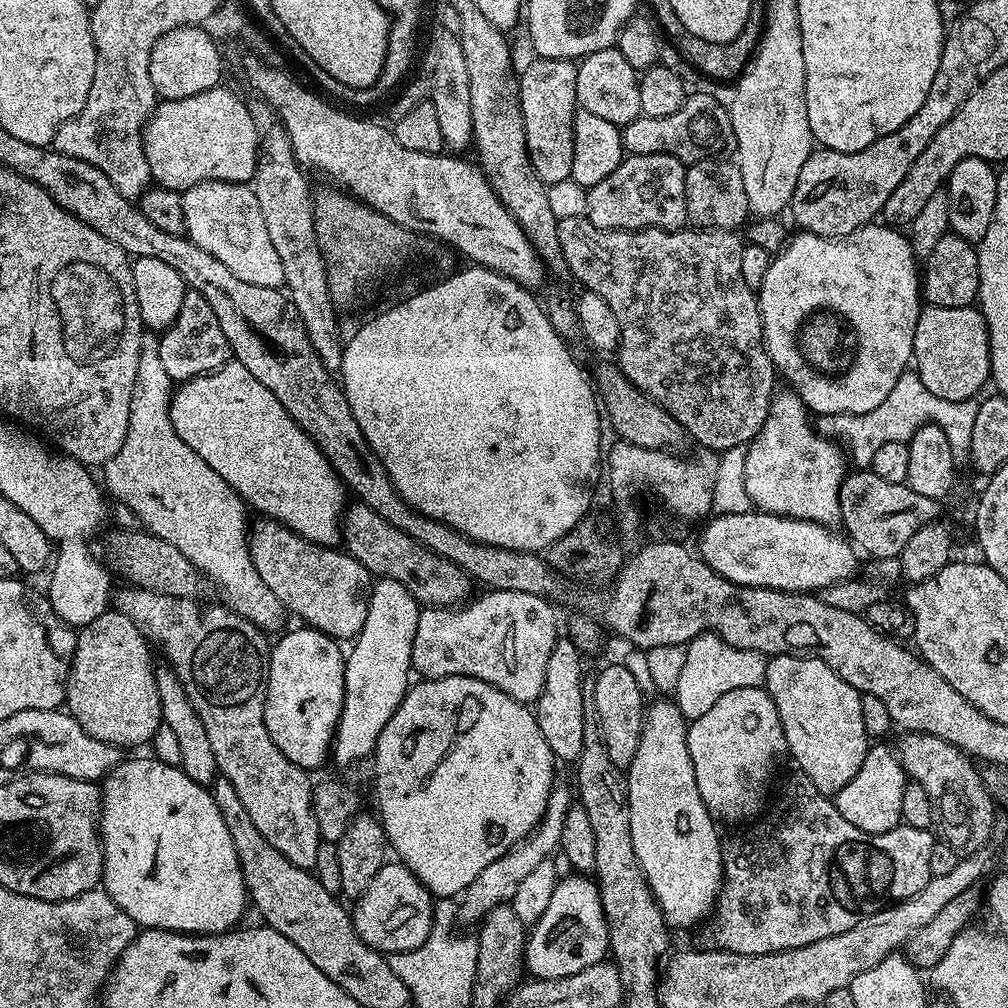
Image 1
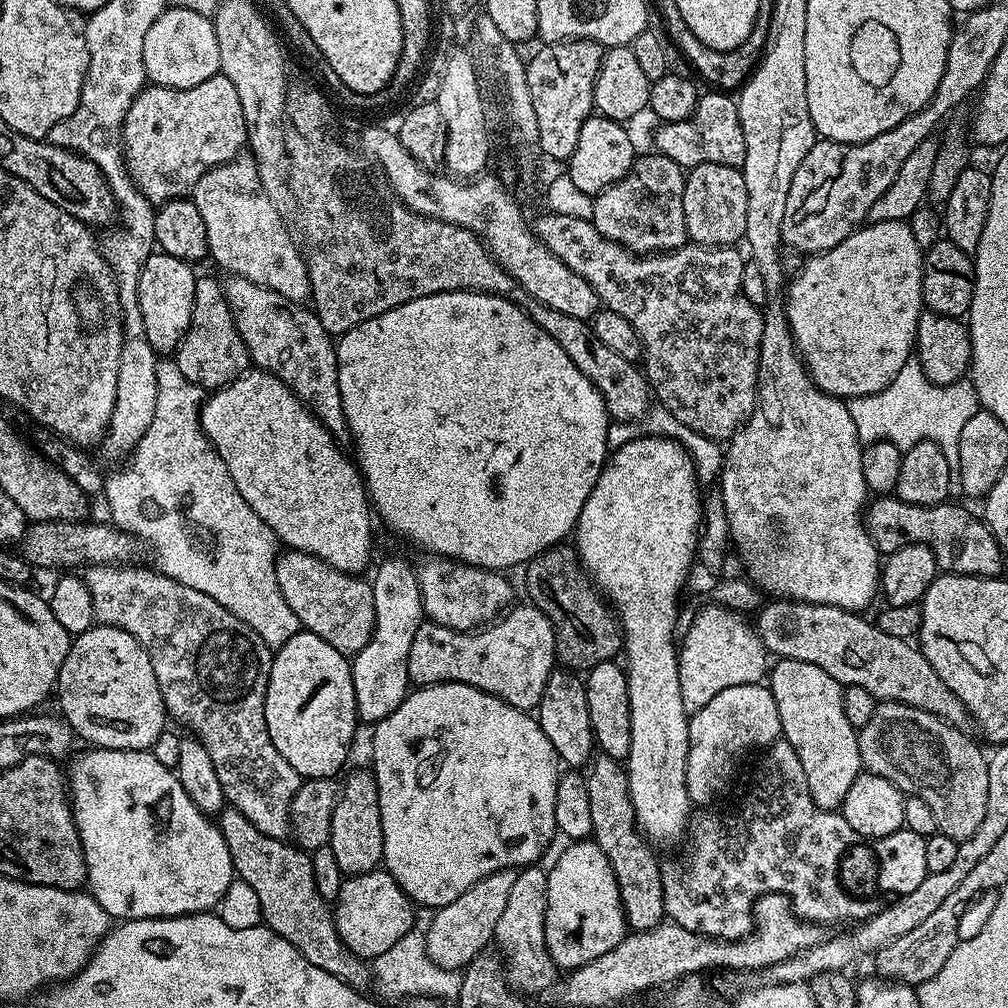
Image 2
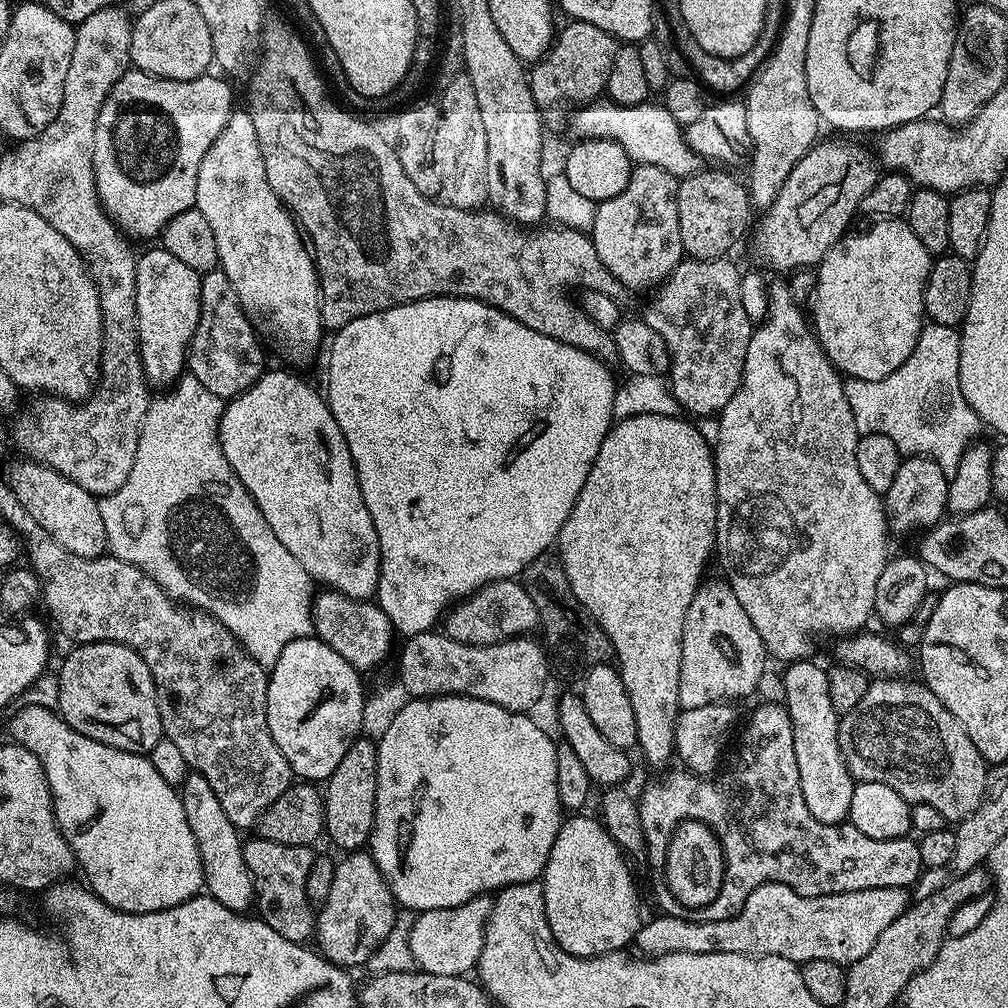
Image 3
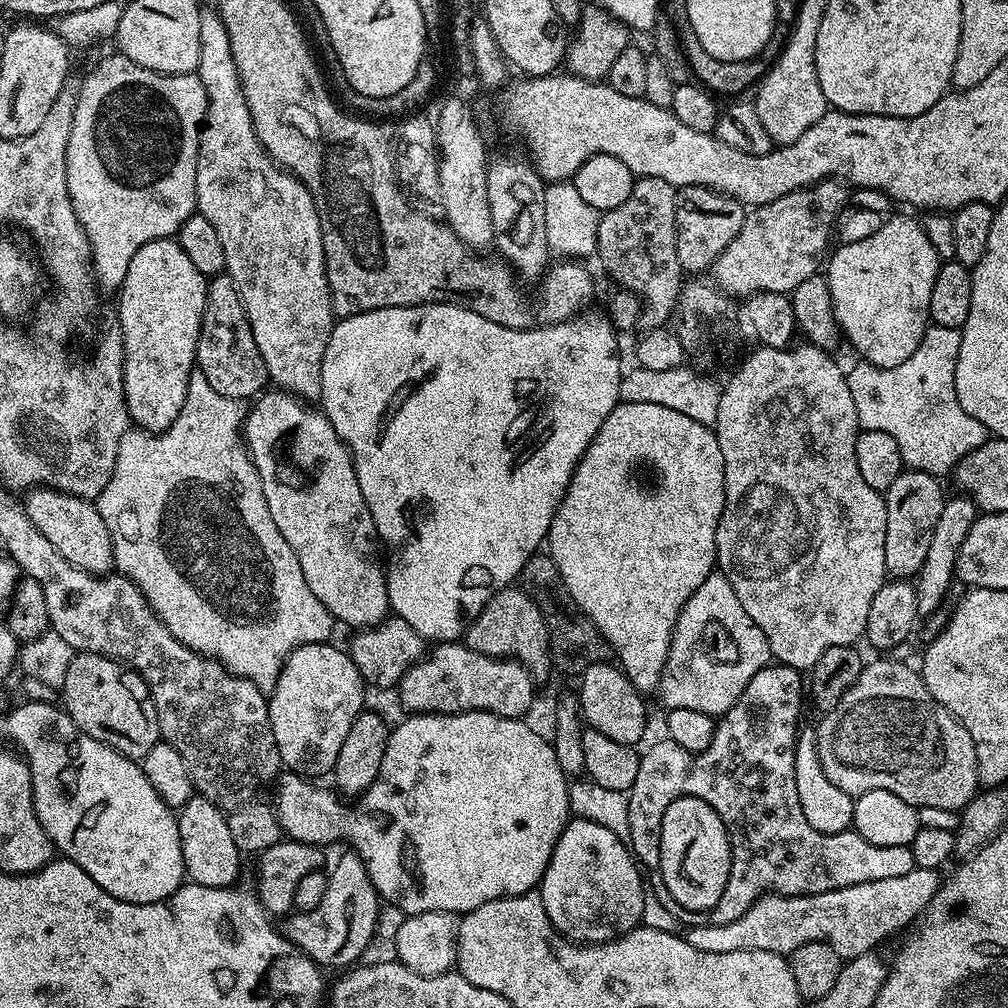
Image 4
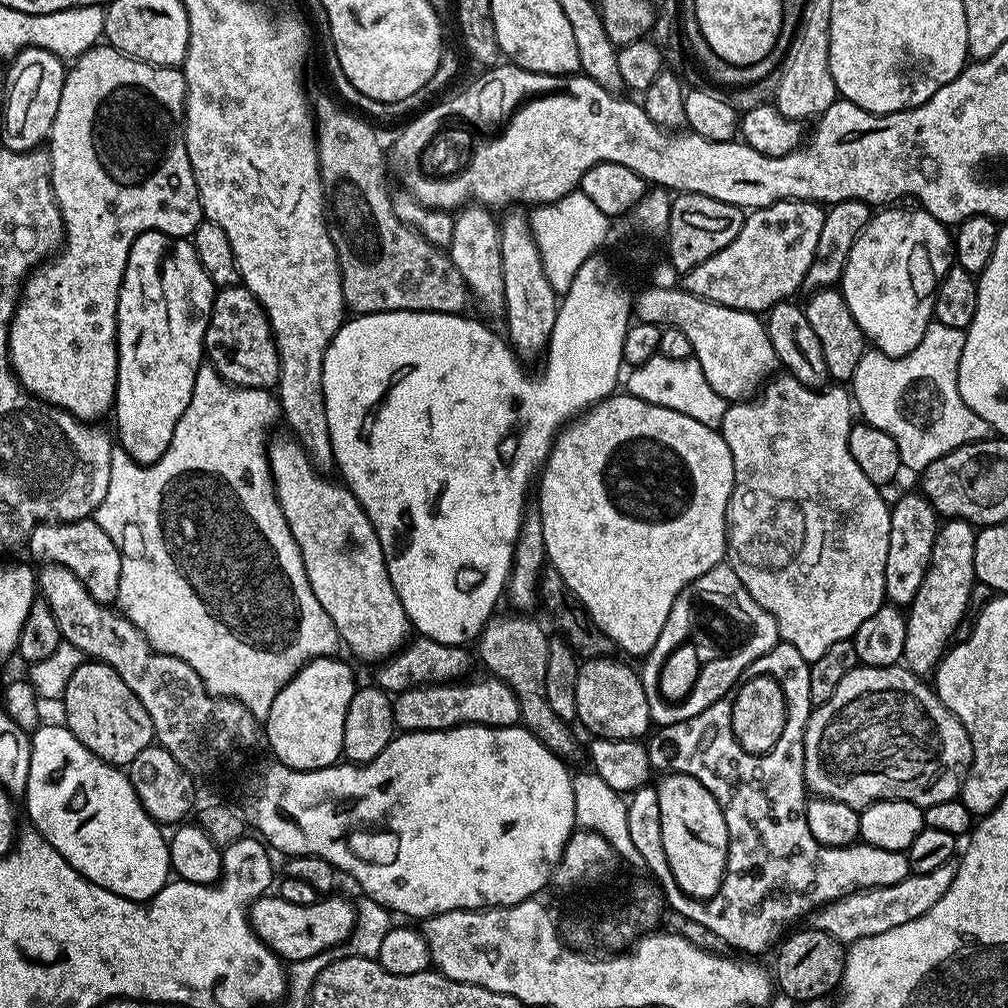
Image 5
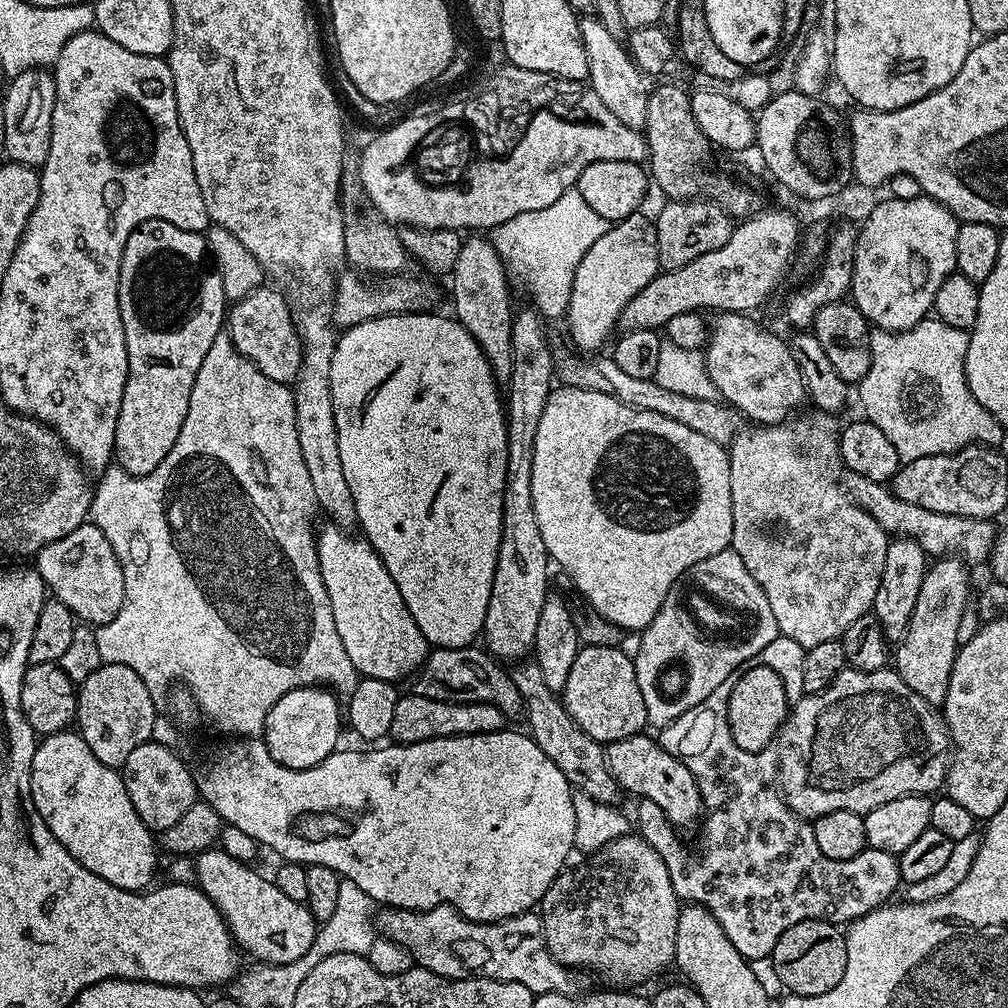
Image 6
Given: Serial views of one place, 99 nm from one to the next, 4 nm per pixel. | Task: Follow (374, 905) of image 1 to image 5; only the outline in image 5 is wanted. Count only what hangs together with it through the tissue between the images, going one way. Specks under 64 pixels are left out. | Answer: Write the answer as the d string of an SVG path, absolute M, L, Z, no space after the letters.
M265 894L250 905L252 929L258 934L260 941L285 962L309 960L323 952L331 953L333 951L332 948L338 947L339 944L341 947L348 937L356 931L355 903L351 899L349 901L343 900L342 897L336 895L332 894L327 898L317 899L315 904L298 906L294 902L286 902L278 894Z

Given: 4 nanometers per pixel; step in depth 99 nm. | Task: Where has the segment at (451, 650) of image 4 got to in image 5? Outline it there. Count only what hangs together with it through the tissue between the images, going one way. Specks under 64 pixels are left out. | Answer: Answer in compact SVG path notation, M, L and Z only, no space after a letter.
M487 678L488 680L476 680L473 684L468 682L453 682L450 684L426 684L422 688L411 688L399 693L393 699L394 722L400 732L433 732L434 730L446 730L457 728L463 724L481 724L491 728L514 728L521 723L518 698L501 680Z

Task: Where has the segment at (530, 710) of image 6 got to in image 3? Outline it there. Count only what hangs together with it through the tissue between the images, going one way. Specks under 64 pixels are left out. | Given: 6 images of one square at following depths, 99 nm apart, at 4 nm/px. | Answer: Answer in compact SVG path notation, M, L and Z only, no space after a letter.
M519 579L492 580L477 592L464 597L455 606L449 607L442 620L442 628L451 640L463 644L498 644L513 636L528 636L537 631L540 615L530 602L523 583Z

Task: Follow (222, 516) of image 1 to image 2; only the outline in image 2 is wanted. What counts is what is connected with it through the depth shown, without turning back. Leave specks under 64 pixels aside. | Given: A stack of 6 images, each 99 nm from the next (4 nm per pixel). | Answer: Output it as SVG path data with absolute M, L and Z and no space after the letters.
M172 358L157 359L156 373L158 374L158 406L154 406L154 418L150 422L146 434L142 434L142 438L137 442L130 456L132 461L125 466L124 472L116 472L112 477L109 475L104 482L104 492L106 498L109 499L111 523L122 529L123 532L132 533L137 541L144 543L145 540L152 547L153 554L156 555L155 567L165 576L169 576L171 580L182 582L182 586L190 586L190 590L198 590L202 594L214 598L214 602L226 606L226 610L230 610L230 614L234 614L234 618L238 618L243 624L250 626L250 630L254 630L254 634L258 634L258 638L262 638L262 642L266 642L269 648L273 650L281 648L295 632L301 631L301 627L300 619L294 614L294 610L290 610L290 606L286 602L286 598L282 598L282 590L278 586L276 577L278 541L276 536L273 534L272 528L266 526L266 522L262 522L262 518L258 518L258 514L254 514L250 502L246 502L246 498L242 498L242 494L238 494L238 486L234 486L234 478L230 478L230 474L226 470L226 462L222 462L222 458L216 453L214 446L202 430L200 410L206 399L205 389L190 382L186 378L186 374L182 374L182 370L178 370L175 359Z

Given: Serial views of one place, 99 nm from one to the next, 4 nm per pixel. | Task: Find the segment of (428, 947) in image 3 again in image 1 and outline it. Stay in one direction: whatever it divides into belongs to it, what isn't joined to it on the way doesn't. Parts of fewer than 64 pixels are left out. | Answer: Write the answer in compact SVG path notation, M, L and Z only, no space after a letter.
M553 787L550 798L546 802L544 816L541 817L536 830L526 838L519 840L513 848L506 850L506 854L502 854L502 858L490 862L490 866L486 866L486 870L482 870L482 874L478 874L474 878L474 882L470 882L470 886L464 889L462 899L458 904L458 916L461 921L479 922L483 920L486 913L494 910L494 906L511 902L519 884L526 879L526 874L530 874L530 870L534 870L534 866L538 866L538 862L549 859L553 855L552 851L555 853L559 849L562 838L562 822L566 822L566 814L572 809L574 803L574 792L571 787L569 788Z

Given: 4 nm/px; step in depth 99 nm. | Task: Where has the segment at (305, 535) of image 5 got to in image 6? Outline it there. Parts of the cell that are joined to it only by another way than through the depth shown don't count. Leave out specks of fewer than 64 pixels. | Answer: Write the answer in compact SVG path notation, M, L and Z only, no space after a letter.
M331 522L325 525L316 536L318 566L346 655L361 677L393 682L400 682L403 676L411 677L427 660L430 645L422 630L418 630L418 622L410 618L394 578L390 578L380 555L367 540Z

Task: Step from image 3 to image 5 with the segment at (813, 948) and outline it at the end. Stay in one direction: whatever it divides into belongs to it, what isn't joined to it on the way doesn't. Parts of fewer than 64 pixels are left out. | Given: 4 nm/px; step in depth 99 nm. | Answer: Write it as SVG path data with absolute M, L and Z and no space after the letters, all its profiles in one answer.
M949 862L938 866L938 870L912 872L902 882L894 882L894 886L852 892L823 908L817 908L810 920L811 927L830 934L845 946L867 936L882 934L882 930L892 930L894 926L902 926L902 922L914 922L914 918L922 918L922 914L926 914L926 910L930 910L930 906L934 906L934 902L938 902L946 890L950 890L955 873L956 864Z

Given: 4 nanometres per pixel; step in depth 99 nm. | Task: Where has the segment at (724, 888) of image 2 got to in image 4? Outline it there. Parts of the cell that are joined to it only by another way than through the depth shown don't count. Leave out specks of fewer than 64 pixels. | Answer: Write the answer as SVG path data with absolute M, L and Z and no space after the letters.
M762 667L758 670L758 674L754 674L754 678L750 678L750 682L746 682L739 689L736 701L740 703L740 708L736 708L733 704L723 713L724 717L716 720L716 729L714 730L714 738L710 742L710 746L704 752L691 752L684 750L682 746L678 746L678 742L661 738L657 744L652 744L648 749L643 749L640 765L638 766L638 774L634 778L631 788L628 789L626 795L628 798L628 809L630 810L630 838L627 843L630 845L630 851L636 857L636 863L646 873L646 880L649 885L654 886L660 884L660 827L662 826L662 818L668 805L672 801L677 800L679 796L693 796L694 798L702 798L713 808L718 814L718 818L722 818L722 822L728 831L728 841L732 847L732 865L730 866L730 878L726 882L726 890L722 894L722 898L718 898L718 902L712 907L711 912L707 913L706 920L709 924L722 924L734 922L735 919L741 918L746 914L747 910L761 896L775 894L777 896L813 896L814 894L822 894L830 890L838 890L846 886L854 886L862 882L882 882L882 878L899 878L901 874L910 874L910 870L914 870L916 863L914 862L914 854L909 846L874 846L874 842L866 842L866 838L862 838L855 830L847 832L839 832L838 834L822 834L818 830L814 830L814 826L810 826L810 822L806 822L806 814L802 814L802 806L798 806L798 790L794 786L794 754L796 753L796 742L784 742L784 758L768 758L768 752L782 752L782 750L768 750L768 667Z

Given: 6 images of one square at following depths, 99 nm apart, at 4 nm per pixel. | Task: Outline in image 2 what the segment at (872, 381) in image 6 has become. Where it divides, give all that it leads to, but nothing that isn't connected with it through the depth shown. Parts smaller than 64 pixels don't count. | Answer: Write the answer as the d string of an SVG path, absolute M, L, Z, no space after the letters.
M910 358L902 365L898 374L892 377L890 386L886 386L874 394L851 397L847 401L847 405L850 410L850 418L854 418L854 426L858 430L861 445L885 440L894 442L894 446L898 446L902 450L907 450L918 442L930 440L939 446L942 454L946 454L946 462L954 474L960 471L958 438L962 438L962 430L965 428L966 422L970 422L970 418L974 418L974 414L978 410L976 391L971 379L961 378L954 384L935 384L923 372L923 367L916 358Z

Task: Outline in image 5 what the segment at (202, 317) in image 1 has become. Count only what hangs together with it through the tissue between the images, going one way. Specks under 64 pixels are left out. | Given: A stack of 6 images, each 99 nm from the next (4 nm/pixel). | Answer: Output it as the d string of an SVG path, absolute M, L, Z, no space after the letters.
M224 286L217 291L204 335L204 351L207 363L228 384L238 388L272 390L280 383L280 355L276 349L276 338L264 308L248 288Z

